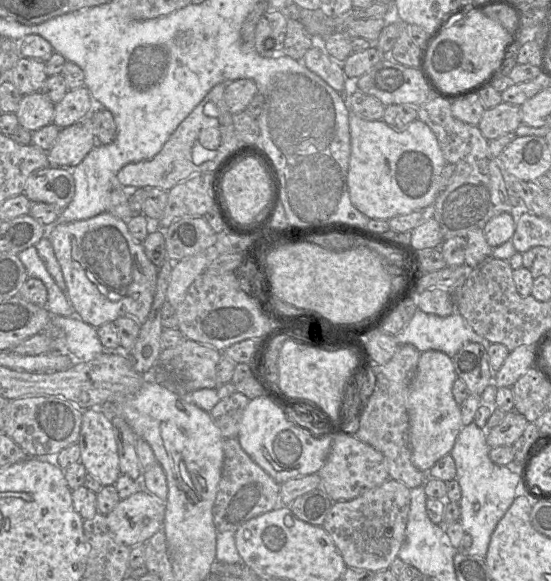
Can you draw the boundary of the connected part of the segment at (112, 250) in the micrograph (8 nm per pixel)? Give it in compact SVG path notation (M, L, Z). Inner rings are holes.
M105 211L99 215L96 215L85 220L63 223L55 227L52 227L52 224L46 225L46 236L49 238L52 244L55 257L62 271L64 282L66 284L66 298L72 306L72 308L74 309L74 312L80 316L80 319L83 322L95 328L98 328L105 323L111 323L119 317L132 317L140 325L145 322L150 313L152 303L154 300L159 268L155 266L146 256L142 242L137 241L132 237L128 230L126 221L112 215L108 211Z

